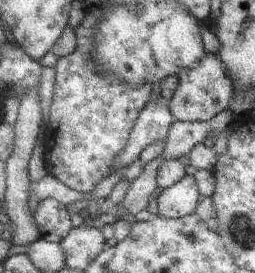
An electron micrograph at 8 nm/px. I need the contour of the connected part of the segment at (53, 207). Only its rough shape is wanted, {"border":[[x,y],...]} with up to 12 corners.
{"border":[[66,206],[34,207],[42,237],[61,243],[73,229]]}

